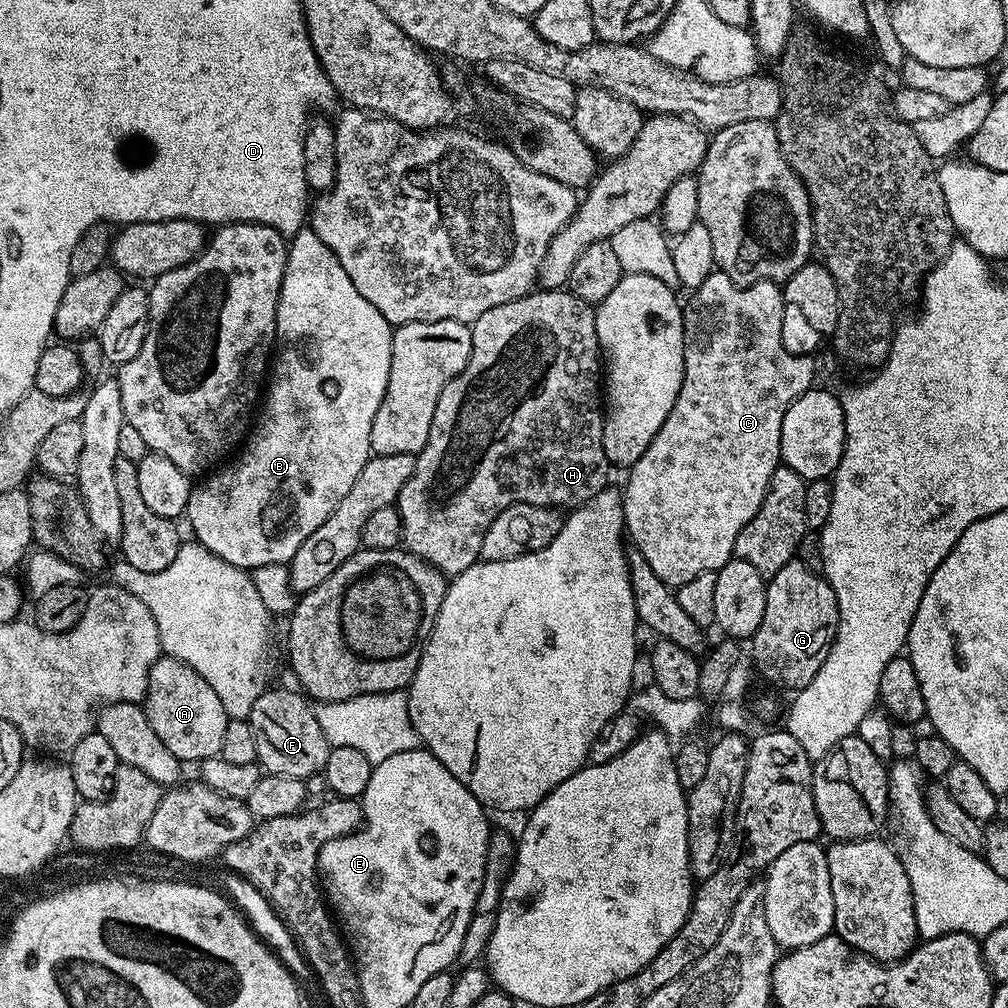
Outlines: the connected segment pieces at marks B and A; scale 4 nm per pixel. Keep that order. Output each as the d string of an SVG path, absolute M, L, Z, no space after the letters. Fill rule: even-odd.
M305 226L291 237L288 245L286 274L282 278L282 290L278 298L278 314L276 315L278 351L275 353L274 363L270 368L266 395L263 397L262 407L255 417L254 427L247 433L246 439L239 449L239 452L241 451L240 457L233 464L225 463L223 466L217 467L215 471L201 479L205 479L201 484L197 483L192 489L188 499L186 521L188 520L193 534L196 535L193 536L195 543L206 546L206 550L210 550L218 558L245 570L253 570L266 566L268 563L287 565L294 558L294 554L300 549L302 542L306 542L306 538L310 538L310 534L314 534L314 530L318 530L318 526L322 526L322 522L326 522L326 518L330 518L330 514L336 511L338 502L342 502L342 498L346 498L350 486L354 486L354 478L358 478L358 474L362 474L362 466L366 466L368 457L373 455L370 446L370 426L374 426L374 414L378 414L378 406L382 406L382 398L386 394L386 386L390 378L393 331L393 325L389 324L386 318L382 318L380 311L370 302L366 302L366 298L362 298L362 294L358 294L358 286L354 286L354 282L350 282L350 274L346 274L346 270L342 270L342 262L338 262L334 250L330 250L330 246L326 246L326 242L322 242L322 238L318 238L318 234L314 234L311 227Z
M161 655L148 675L148 692L144 695L142 707L150 726L154 726L154 734L162 738L162 746L181 762L199 762L220 754L228 715L222 710L222 702L218 694L214 694L210 682L190 666L172 656Z

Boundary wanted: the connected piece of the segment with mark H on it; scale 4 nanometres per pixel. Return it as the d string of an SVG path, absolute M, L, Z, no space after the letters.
M533 290L527 296L502 306L486 310L471 325L472 349L466 366L438 394L438 406L434 406L434 422L430 422L430 434L426 446L416 456L414 474L402 486L395 502L395 508L402 518L403 547L428 564L433 564L445 577L457 576L481 559L480 547L490 522L502 514L511 504L533 504L571 510L579 508L590 498L597 496L604 488L609 487L608 471L610 465L604 449L604 412L602 411L602 353L598 334L596 333L596 309L573 292L567 290Z

